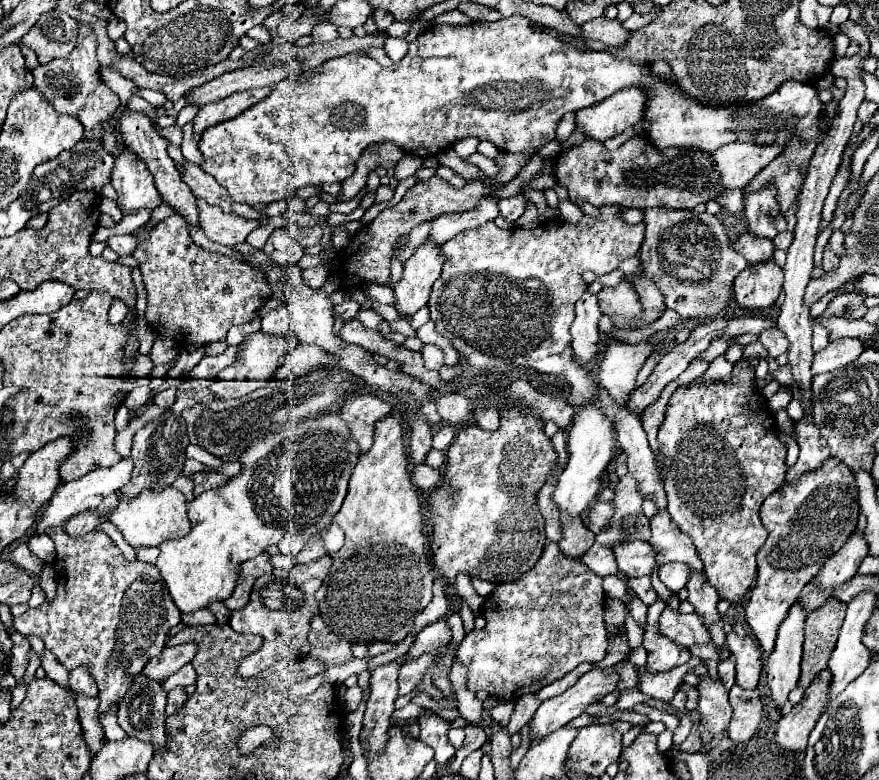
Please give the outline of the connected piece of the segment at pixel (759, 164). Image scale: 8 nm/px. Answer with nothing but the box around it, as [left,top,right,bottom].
[712,142,784,188]

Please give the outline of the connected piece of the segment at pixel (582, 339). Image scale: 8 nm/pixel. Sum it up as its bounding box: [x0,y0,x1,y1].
[570,290,602,364]

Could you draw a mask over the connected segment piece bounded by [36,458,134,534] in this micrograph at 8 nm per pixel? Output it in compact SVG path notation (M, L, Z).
M124 458L124 460L120 460L118 464L114 464L110 468L92 470L86 476L82 476L80 480L74 480L74 482L68 482L64 486L60 486L58 492L54 492L52 498L50 498L50 502L46 504L42 516L40 516L40 520L36 524L36 534L44 534L44 530L52 528L52 526L62 528L64 520L70 520L72 516L76 516L76 514L80 514L84 510L94 510L106 496L116 494L124 484L130 482L132 468L134 468L134 462L130 458Z

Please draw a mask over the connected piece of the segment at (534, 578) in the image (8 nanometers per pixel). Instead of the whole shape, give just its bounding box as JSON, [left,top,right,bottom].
[456,542,608,702]

